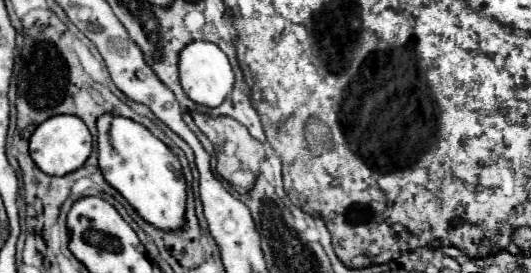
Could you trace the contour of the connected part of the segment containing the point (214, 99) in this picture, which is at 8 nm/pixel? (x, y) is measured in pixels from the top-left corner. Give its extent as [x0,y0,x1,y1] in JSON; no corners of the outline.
[179,41,233,107]

